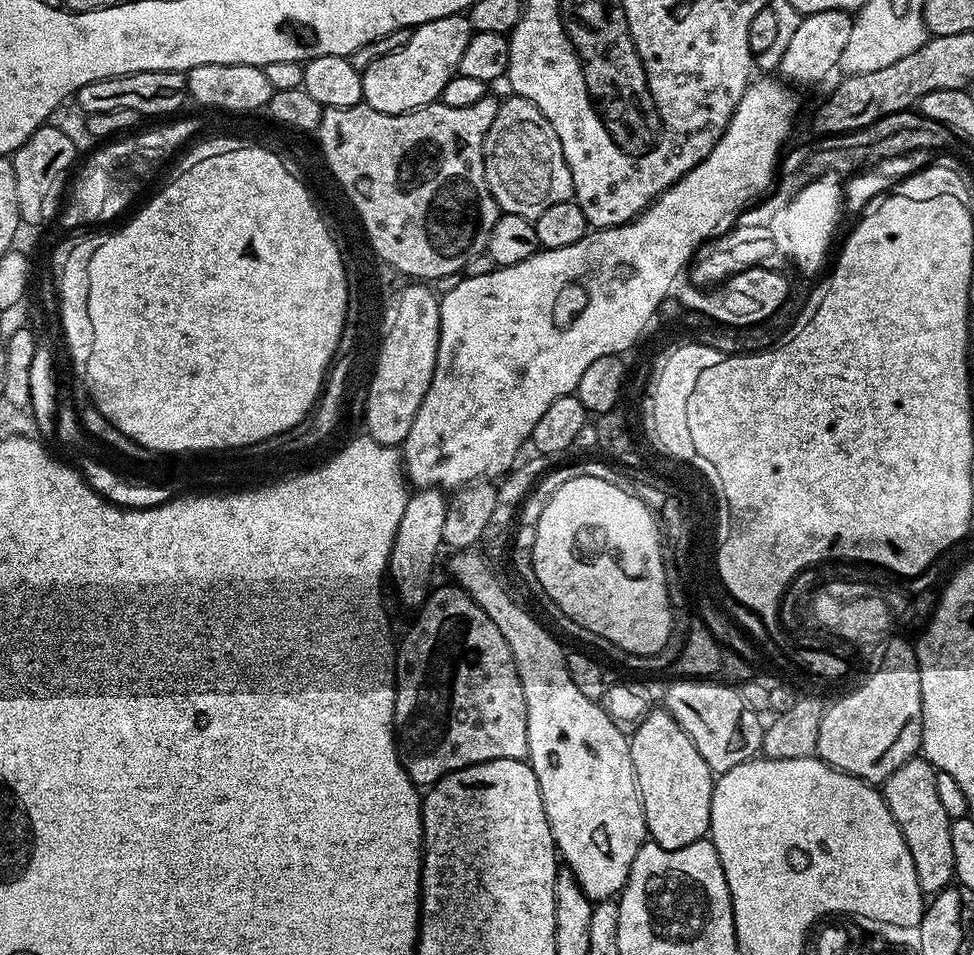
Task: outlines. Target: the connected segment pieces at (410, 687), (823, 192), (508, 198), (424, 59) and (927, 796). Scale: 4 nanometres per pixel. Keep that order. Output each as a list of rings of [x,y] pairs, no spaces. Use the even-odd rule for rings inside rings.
[[[440,588],[437,592],[435,589],[429,595],[419,609],[420,617],[413,622],[404,641],[401,644],[399,641],[394,656],[399,665],[392,719],[396,753],[406,774],[417,786],[434,785],[454,770],[487,760],[528,758],[528,707],[514,654],[492,619],[463,591],[452,588]]]
[[[833,173],[814,180],[799,191],[780,216],[788,252],[804,274],[814,274],[823,266],[838,220],[842,217],[843,187],[835,180]]]
[[[512,94],[501,103],[498,110],[498,118],[490,126],[490,130],[484,139],[484,169],[486,170],[486,182],[490,194],[494,198],[497,208],[501,213],[509,212],[535,221],[546,206],[555,206],[558,202],[566,202],[573,199],[572,179],[570,170],[566,166],[566,158],[562,154],[562,142],[558,142],[558,134],[554,134],[554,126],[546,122],[546,114],[534,106],[526,98]]]
[[[464,14],[417,24],[406,46],[378,58],[363,72],[363,103],[386,114],[412,112],[415,108],[437,103],[446,82],[457,75],[466,42],[470,42],[472,34],[472,23]]]
[[[904,760],[890,774],[890,778],[882,785],[882,795],[894,822],[902,830],[902,838],[906,838],[906,846],[910,846],[910,858],[914,858],[914,874],[918,874],[918,886],[926,894],[941,892],[955,881],[954,850],[950,846],[950,826],[952,820],[938,799],[937,769],[929,760]]]

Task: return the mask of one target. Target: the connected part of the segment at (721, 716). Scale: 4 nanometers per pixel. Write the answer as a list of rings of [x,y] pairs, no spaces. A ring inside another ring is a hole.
[[[680,678],[664,692],[663,707],[682,726],[694,742],[708,769],[719,774],[753,759],[761,751],[765,725],[742,703],[739,691],[727,683],[701,682],[696,678]]]

